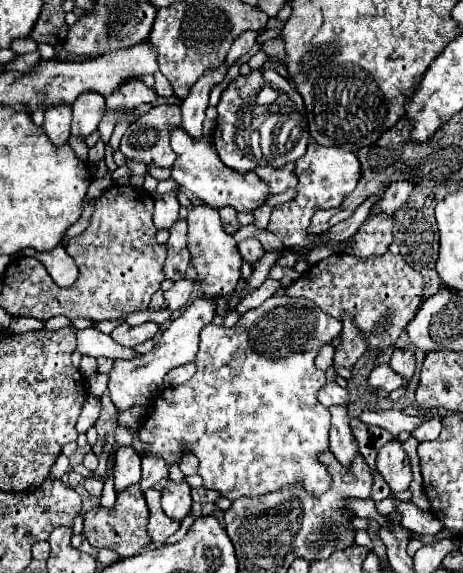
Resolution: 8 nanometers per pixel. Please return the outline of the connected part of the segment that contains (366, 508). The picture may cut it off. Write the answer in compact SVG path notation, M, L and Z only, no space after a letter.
M369 497L369 499L363 499L363 501L347 501L347 505L349 505L349 509L353 509L353 513L357 515L357 517L373 517L379 525L383 525L385 523L385 515L379 515L377 511L375 511L375 501Z

